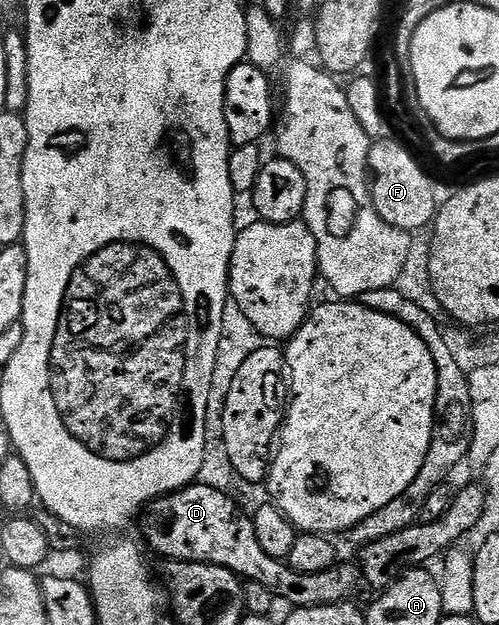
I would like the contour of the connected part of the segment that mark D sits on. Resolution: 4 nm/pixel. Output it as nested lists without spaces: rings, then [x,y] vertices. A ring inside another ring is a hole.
[[[194,483],[188,485],[186,489],[178,489],[175,493],[168,493],[166,497],[159,497],[155,501],[149,502],[140,514],[141,537],[140,540],[146,546],[150,545],[159,556],[165,557],[169,561],[194,561],[195,563],[207,563],[208,565],[218,565],[227,567],[231,572],[246,582],[254,581],[257,585],[262,585],[269,594],[278,602],[286,601],[289,607],[298,609],[310,609],[311,607],[323,607],[324,605],[340,605],[348,602],[349,597],[360,586],[363,581],[363,573],[356,564],[344,565],[338,563],[327,567],[327,571],[295,571],[282,558],[267,555],[263,551],[263,546],[259,544],[259,539],[255,535],[255,523],[252,516],[237,506],[237,501],[233,497],[228,497],[221,489],[216,489],[213,485],[201,485]]]

